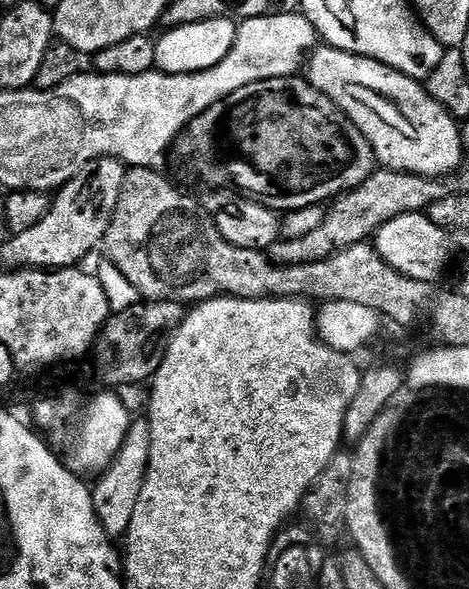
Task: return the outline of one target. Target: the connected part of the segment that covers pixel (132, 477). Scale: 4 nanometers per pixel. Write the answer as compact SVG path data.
M135 420L131 424L128 435L124 439L122 449L114 457L114 461L105 473L93 482L94 510L100 519L100 527L112 539L125 538L128 527L132 523L132 514L136 512L136 502L140 499L140 491L144 491L144 479L150 466L150 423L149 420Z

